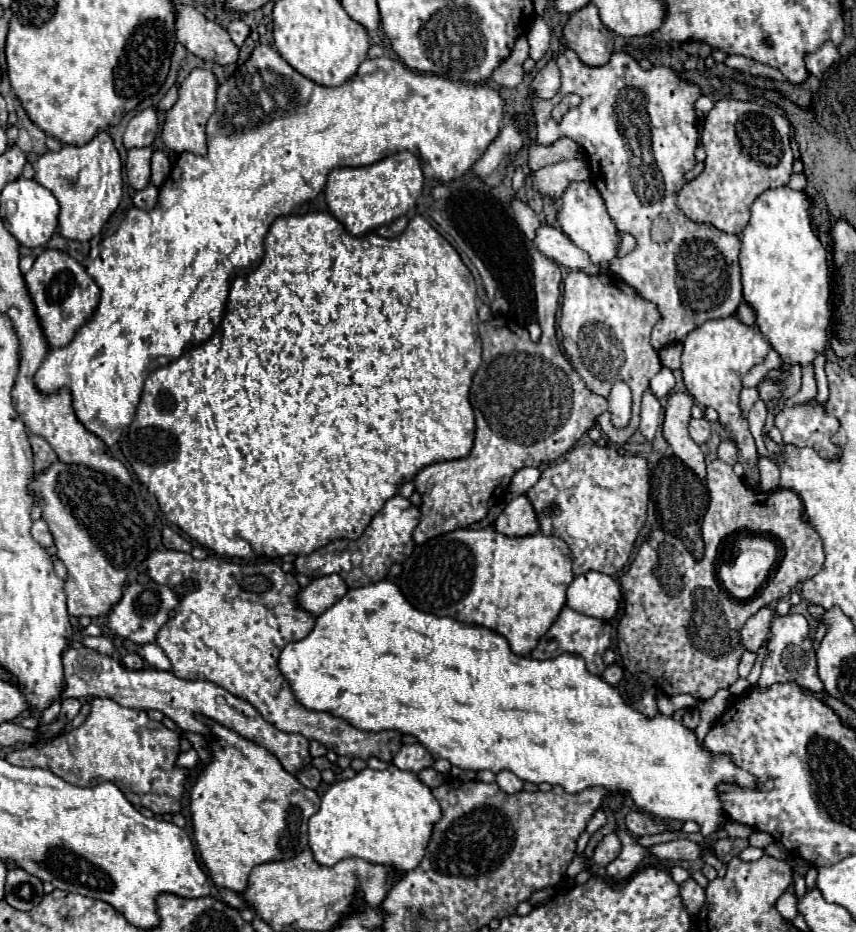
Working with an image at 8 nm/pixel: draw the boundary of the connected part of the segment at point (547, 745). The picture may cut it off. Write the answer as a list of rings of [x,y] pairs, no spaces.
[[[388,580],[371,583],[371,585],[359,587],[359,589],[349,589],[345,593],[345,597],[341,597],[335,605],[331,605],[323,615],[317,617],[315,627],[311,629],[311,633],[305,639],[291,641],[291,643],[285,645],[285,649],[279,655],[279,671],[283,673],[291,691],[295,693],[295,699],[303,707],[307,707],[311,711],[323,711],[323,713],[331,713],[335,717],[341,717],[341,719],[349,721],[355,729],[375,731],[375,733],[385,731],[385,729],[395,729],[395,731],[405,733],[405,735],[413,735],[421,741],[421,745],[435,759],[447,759],[451,765],[457,765],[461,769],[473,769],[473,771],[489,769],[493,773],[507,769],[507,771],[513,771],[523,781],[531,781],[531,783],[537,783],[537,785],[547,781],[551,785],[561,785],[569,793],[579,793],[579,791],[593,787],[593,785],[603,785],[609,791],[631,793],[631,797],[633,797],[633,801],[639,809],[653,813],[659,819],[697,821],[703,837],[709,837],[711,833],[721,829],[721,823],[723,823],[723,807],[721,807],[721,801],[719,801],[719,795],[717,795],[719,783],[733,781],[741,787],[753,787],[753,789],[757,787],[757,779],[753,779],[753,775],[749,775],[747,771],[741,771],[739,767],[735,767],[727,755],[719,755],[719,757],[709,755],[697,743],[695,733],[689,731],[687,727],[683,727],[681,721],[675,721],[673,717],[667,717],[667,715],[661,715],[661,713],[655,715],[653,719],[645,719],[641,713],[631,709],[621,699],[621,695],[617,693],[615,687],[611,687],[609,683],[605,683],[597,675],[591,675],[585,669],[583,657],[569,655],[569,653],[563,653],[563,655],[559,655],[555,659],[547,659],[547,661],[537,661],[537,659],[531,659],[531,657],[517,657],[509,649],[507,639],[503,635],[487,629],[487,627],[459,623],[451,617],[437,617],[437,615],[431,615],[431,613],[417,611],[403,597],[399,587]]]

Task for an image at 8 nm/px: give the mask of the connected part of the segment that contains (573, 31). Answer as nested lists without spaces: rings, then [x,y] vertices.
[[[593,3],[575,11],[563,27],[565,43],[589,67],[601,67],[613,53],[613,37],[601,23]]]

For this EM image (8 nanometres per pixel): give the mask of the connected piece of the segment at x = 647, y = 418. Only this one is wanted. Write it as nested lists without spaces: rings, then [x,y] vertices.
[[[647,389],[641,401],[641,423],[639,423],[639,431],[645,439],[655,437],[655,431],[659,429],[659,413],[661,413],[661,403],[653,395],[653,391]]]

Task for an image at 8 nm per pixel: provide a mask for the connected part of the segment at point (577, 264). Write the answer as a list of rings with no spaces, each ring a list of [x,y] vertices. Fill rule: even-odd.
[[[541,225],[535,233],[535,239],[533,239],[533,245],[537,251],[541,251],[545,257],[549,257],[551,261],[563,265],[563,267],[569,267],[569,269],[579,269],[587,275],[597,275],[597,273],[605,273],[605,269],[589,263],[589,257],[571,243],[571,239],[551,227],[551,225]]]

